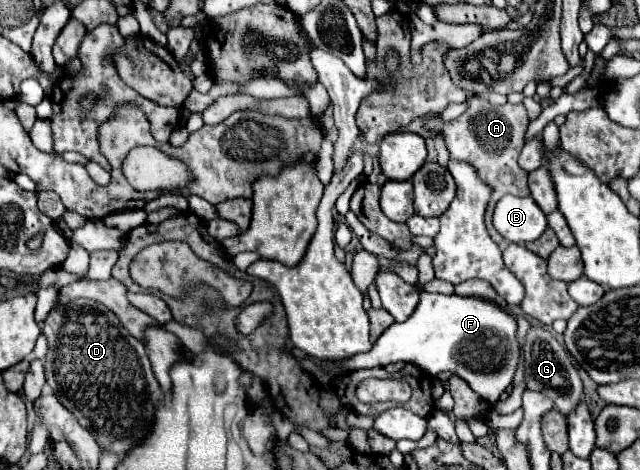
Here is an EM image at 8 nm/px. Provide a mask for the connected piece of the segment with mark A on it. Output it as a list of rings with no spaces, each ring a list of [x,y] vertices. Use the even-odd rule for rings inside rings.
[[[468,95],[466,103],[468,103],[468,109],[458,119],[444,121],[440,115],[432,115],[432,117],[424,119],[424,127],[428,131],[432,131],[432,137],[442,133],[448,153],[450,153],[450,159],[466,161],[466,163],[474,165],[474,169],[478,171],[482,181],[486,181],[486,185],[492,187],[492,199],[488,203],[488,233],[500,245],[504,239],[492,225],[494,205],[506,193],[520,195],[520,197],[530,193],[528,183],[526,183],[528,173],[524,169],[520,169],[520,165],[518,165],[518,155],[524,147],[524,133],[526,133],[530,119],[526,115],[524,105],[506,103],[502,107],[496,107],[478,95]]]

